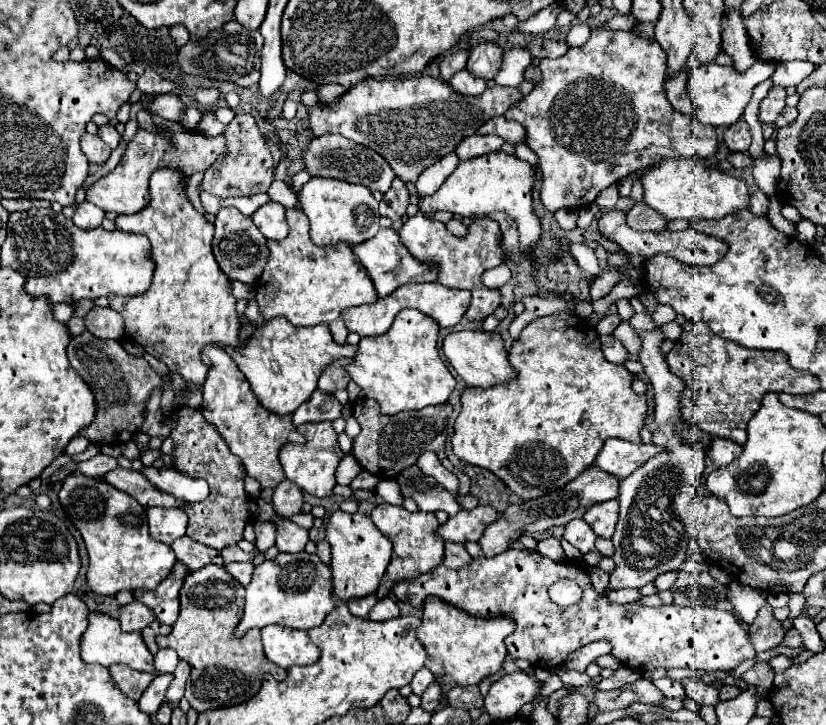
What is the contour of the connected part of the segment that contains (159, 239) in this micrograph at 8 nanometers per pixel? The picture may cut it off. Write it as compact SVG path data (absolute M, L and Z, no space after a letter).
M159 168L151 174L151 200L149 204L137 212L137 214L131 214L131 216L117 216L115 224L117 224L117 230L125 230L125 232L135 232L135 234L143 234L151 240L151 246L153 246L153 260L155 260L155 274L153 274L153 282L151 282L151 288L145 292L145 294L139 294L139 296L111 296L109 302L111 302L111 308L117 310L123 318L125 318L125 330L127 330L127 338L137 342L139 346L145 348L145 352L149 352L151 356L155 356L157 360L161 360L171 372L177 372L185 378L187 384L203 384L205 382L205 376L207 376L207 366L201 362L201 348L211 344L211 342L223 342L227 346L241 346L239 342L239 328L241 328L241 322L239 322L239 316L237 316L237 310L235 310L235 298L231 294L231 280L221 272L215 256L213 256L213 248L211 248L211 240L213 240L213 232L215 232L215 226L211 222L205 220L205 216L201 212L197 212L193 208L193 204L189 202L187 198L187 178L183 176L183 172L173 172L171 168Z

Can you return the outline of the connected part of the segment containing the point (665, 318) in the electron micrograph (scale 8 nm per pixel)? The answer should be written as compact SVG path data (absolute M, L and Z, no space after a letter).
M657 306L657 310L653 312L653 322L657 322L659 326L663 326L663 324L667 324L667 322L673 322L675 320L675 310L671 308L671 306Z

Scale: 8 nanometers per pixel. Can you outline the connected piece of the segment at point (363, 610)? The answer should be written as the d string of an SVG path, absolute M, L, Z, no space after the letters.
M369 594L369 596L361 596L361 598L351 598L347 600L347 606L349 610L353 612L353 616L359 616L359 618L367 618L369 610L375 606L377 602L377 596L375 594Z

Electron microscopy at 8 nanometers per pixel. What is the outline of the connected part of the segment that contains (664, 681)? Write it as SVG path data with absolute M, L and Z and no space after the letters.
M669 676L659 678L659 680L655 680L653 684L655 684L655 686L663 692L663 696L667 696L667 698L681 698L681 696L685 696L685 690L681 688L681 684L679 684L677 680L669 678Z

